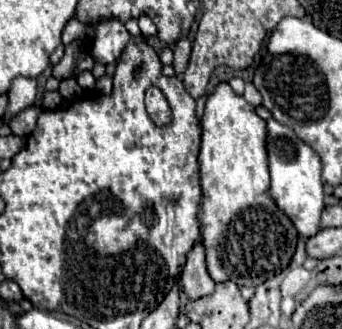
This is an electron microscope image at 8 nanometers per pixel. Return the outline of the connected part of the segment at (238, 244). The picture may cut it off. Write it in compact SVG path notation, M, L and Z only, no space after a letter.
M218 84L214 94L206 100L202 116L202 144L198 154L200 184L202 184L202 244L206 248L208 274L214 282L232 280L238 286L258 286L268 278L280 274L298 242L298 232L288 216L272 202L268 194L268 154L266 154L266 124L242 96L236 96L228 84Z

